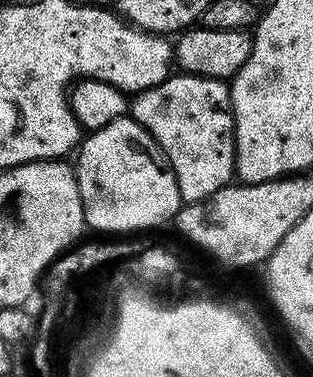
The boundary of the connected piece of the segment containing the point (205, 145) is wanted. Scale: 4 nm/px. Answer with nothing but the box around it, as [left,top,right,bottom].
[128,72,235,205]

